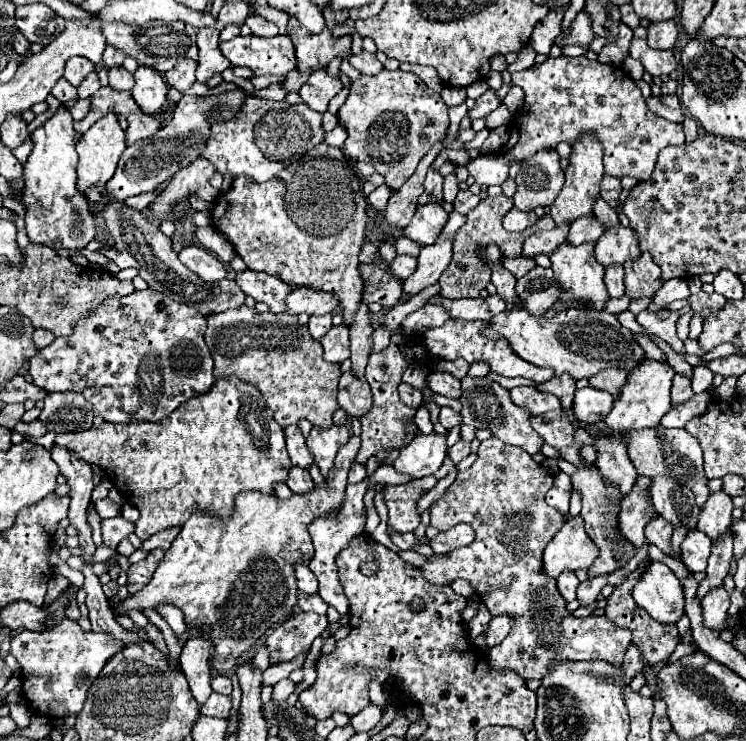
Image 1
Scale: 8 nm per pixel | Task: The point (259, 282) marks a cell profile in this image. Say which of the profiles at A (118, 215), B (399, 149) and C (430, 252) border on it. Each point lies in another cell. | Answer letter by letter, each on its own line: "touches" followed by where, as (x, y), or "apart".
A: touches (240, 287)
B: apart
C: apart

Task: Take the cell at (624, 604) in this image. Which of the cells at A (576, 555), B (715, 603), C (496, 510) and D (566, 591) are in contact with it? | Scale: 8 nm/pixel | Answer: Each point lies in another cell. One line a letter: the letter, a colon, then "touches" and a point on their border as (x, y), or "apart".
A: apart
B: apart
C: touches (619, 627)
D: apart

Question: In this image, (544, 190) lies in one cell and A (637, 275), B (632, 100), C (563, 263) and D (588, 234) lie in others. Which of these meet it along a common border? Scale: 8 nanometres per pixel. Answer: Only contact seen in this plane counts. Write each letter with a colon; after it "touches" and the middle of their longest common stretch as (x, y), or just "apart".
A: apart
B: touches (536, 153)
C: apart
D: apart

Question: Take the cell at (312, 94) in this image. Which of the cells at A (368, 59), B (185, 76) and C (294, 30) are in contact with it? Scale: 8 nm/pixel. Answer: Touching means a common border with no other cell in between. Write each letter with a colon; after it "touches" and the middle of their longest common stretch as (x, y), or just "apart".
A: apart
B: apart
C: touches (316, 72)

